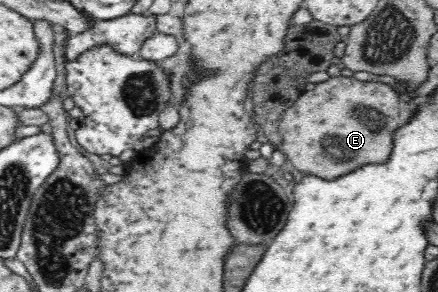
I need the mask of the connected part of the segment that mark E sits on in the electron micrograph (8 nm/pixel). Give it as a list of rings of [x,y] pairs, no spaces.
[[[338,75],[315,84],[315,88],[307,90],[288,108],[280,119],[279,131],[283,142],[278,146],[293,164],[294,168],[308,172],[323,179],[336,180],[352,172],[364,164],[384,164],[390,158],[394,148],[394,133],[402,126],[398,120],[400,94],[403,93],[403,82],[396,81],[399,89],[380,81],[360,81],[353,77]]]

